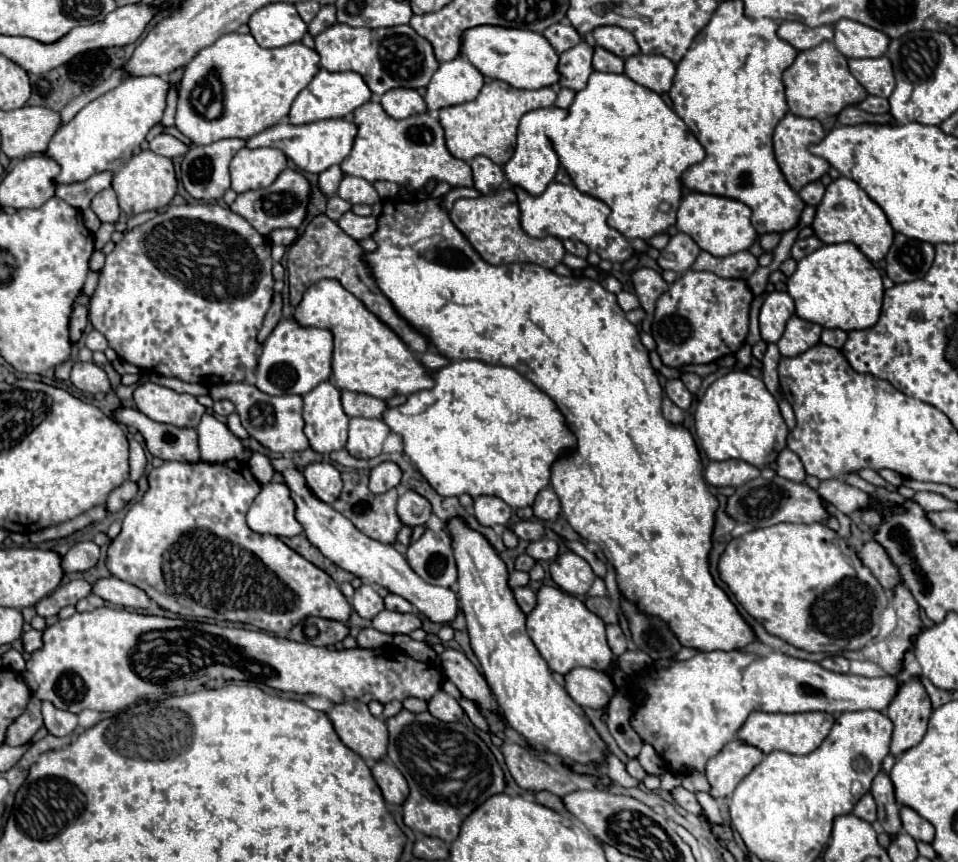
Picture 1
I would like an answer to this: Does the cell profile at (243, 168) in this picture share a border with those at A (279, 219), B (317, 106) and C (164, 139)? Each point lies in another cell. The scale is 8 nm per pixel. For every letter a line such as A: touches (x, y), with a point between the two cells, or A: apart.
A: touches (265, 186)
B: apart
C: apart

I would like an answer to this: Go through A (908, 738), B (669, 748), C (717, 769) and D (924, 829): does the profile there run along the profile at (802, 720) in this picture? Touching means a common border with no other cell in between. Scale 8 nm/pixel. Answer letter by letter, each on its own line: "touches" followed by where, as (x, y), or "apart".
A: apart
B: touches (784, 713)
C: touches (751, 746)
D: apart

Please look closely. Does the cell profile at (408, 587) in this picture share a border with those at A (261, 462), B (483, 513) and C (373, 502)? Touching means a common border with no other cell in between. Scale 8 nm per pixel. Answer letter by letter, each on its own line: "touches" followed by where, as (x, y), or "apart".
A: touches (273, 466)
B: apart
C: touches (360, 530)

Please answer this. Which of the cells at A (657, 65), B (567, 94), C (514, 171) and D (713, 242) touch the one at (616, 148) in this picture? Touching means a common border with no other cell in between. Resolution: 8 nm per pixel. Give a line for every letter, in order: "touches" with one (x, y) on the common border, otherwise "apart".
A: touches (641, 85)
B: touches (573, 100)
C: touches (554, 149)
D: touches (677, 210)

